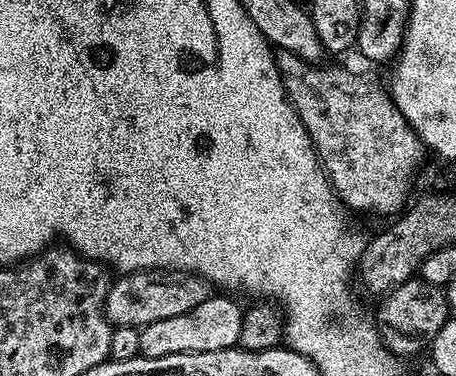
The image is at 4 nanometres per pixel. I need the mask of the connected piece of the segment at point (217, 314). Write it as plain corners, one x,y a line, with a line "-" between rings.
212,297
196,305
196,309
180,313
180,317
164,317
164,321
152,321
147,327
141,328
139,356
143,359
155,359
180,353
223,351
239,346
243,314
243,308
238,308
232,300

